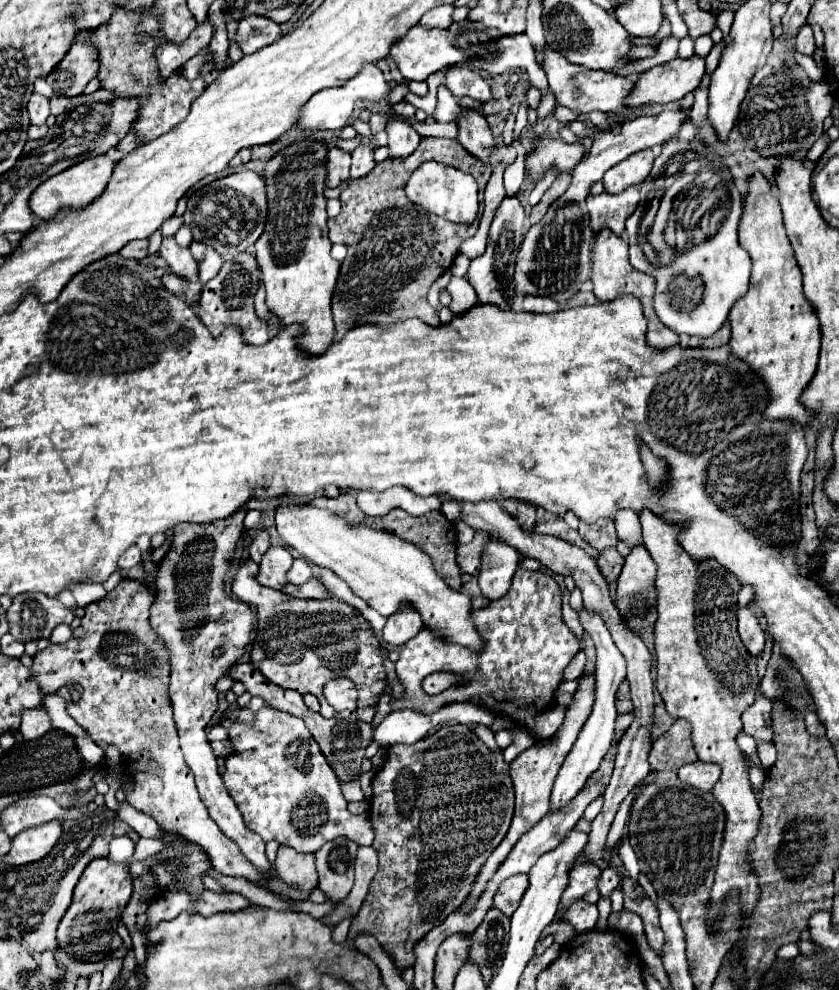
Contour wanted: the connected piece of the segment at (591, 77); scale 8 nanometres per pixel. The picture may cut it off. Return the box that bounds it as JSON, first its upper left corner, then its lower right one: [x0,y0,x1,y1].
[535,45,635,113]

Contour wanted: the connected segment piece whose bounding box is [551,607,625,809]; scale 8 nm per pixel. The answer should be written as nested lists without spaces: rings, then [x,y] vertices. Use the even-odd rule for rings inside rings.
[[[583,607],[583,611],[579,611],[579,619],[581,625],[585,627],[585,631],[591,635],[595,647],[597,647],[597,683],[595,683],[595,705],[593,705],[593,713],[589,715],[587,723],[583,725],[571,753],[567,755],[563,767],[559,769],[559,775],[555,779],[553,785],[553,793],[551,793],[551,809],[561,809],[563,805],[567,805],[587,783],[587,779],[599,769],[599,763],[603,761],[605,753],[611,747],[613,741],[613,727],[615,727],[615,693],[619,683],[625,679],[625,659],[623,655],[619,655],[619,649],[615,647],[607,627],[603,627],[603,621],[599,621],[599,615],[591,615],[591,611],[587,611]]]

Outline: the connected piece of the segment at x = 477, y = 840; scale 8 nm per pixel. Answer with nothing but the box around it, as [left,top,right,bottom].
[347,725,515,971]

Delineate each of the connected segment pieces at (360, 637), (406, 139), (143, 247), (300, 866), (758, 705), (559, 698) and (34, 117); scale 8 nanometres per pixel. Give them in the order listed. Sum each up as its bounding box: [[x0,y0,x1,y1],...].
[[231,563,387,723],[387,121,421,159],[119,239,149,259],[275,847,318,891],[743,697,771,741],[555,679,578,706],[27,93,49,125]]

